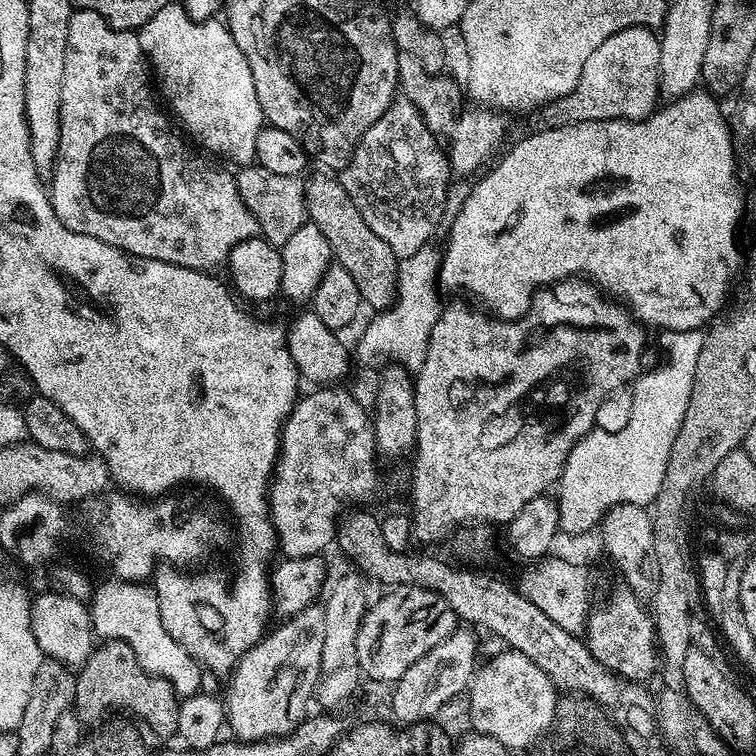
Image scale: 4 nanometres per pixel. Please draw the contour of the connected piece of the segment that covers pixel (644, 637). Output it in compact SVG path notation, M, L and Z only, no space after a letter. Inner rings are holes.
M619 586L608 596L608 601L604 605L593 607L588 614L586 625L586 643L590 654L602 665L608 668L616 676L621 676L623 680L635 680L637 682L647 681L647 676L658 668L658 642L656 637L656 627L649 609L642 605L641 597L635 596L626 586Z

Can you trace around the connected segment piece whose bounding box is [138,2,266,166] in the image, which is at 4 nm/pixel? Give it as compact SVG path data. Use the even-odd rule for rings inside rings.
M173 2L170 6L162 6L162 10L158 10L150 22L139 28L140 45L158 81L159 91L161 88L168 99L167 107L172 107L180 115L185 128L183 131L189 137L192 135L201 149L209 148L204 150L217 152L218 155L233 160L236 166L248 166L256 159L254 142L266 121L258 102L258 94L254 90L254 74L250 74L250 66L242 50L238 50L238 42L234 42L227 23L220 21L219 24L218 21L216 18L191 20L183 3Z

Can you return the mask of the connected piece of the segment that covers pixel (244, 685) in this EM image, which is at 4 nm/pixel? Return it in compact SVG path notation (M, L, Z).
M249 647L231 675L230 692L226 695L226 722L231 732L243 743L280 739L295 732L307 719L320 681L321 668L276 668L276 664L260 664L264 648Z

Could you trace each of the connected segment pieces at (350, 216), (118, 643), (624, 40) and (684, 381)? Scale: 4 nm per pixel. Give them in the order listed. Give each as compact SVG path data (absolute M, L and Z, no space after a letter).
M332 174L324 175L328 176L307 177L304 185L304 195L308 201L308 220L314 226L318 226L318 230L322 230L322 234L326 234L326 242L330 242L333 261L343 266L346 274L350 274L350 278L354 278L354 282L358 285L361 301L367 307L369 304L372 310L387 310L396 301L398 258L394 254L394 250L390 250L390 246L386 246L386 242L382 242L382 238L378 238L378 234L374 234L374 230L370 230L370 226L366 226L366 218L362 218L358 206L354 206L354 202L350 202L350 194L346 194L339 179Z
M104 640L93 647L90 658L80 665L76 672L76 699L74 709L78 718L90 726L100 720L111 708L120 704L120 696L128 703L128 708L140 720L148 723L152 732L160 736L176 736L176 723L180 713L181 701L168 680L152 676L134 658L134 650L121 640Z
M630 26L610 34L582 66L582 78L568 96L552 100L539 109L541 125L556 128L577 120L642 120L654 111L659 86L661 37L651 28Z
M673 332L667 337L664 348L668 351L668 361L661 368L653 372L641 371L631 385L632 409L628 412L628 425L617 432L599 432L593 430L585 434L570 450L564 463L564 469L558 481L560 496L558 507L560 510L559 531L568 536L584 536L595 529L603 519L604 513L615 504L639 504L648 506L655 501L666 472L667 459L675 442L675 436L682 426L683 415L686 414L687 403L690 402L690 381L694 378L698 354L702 348L704 332Z

